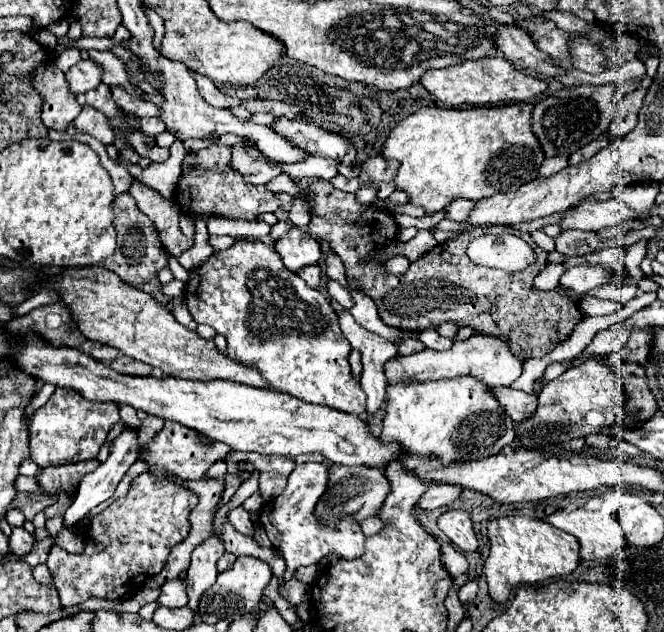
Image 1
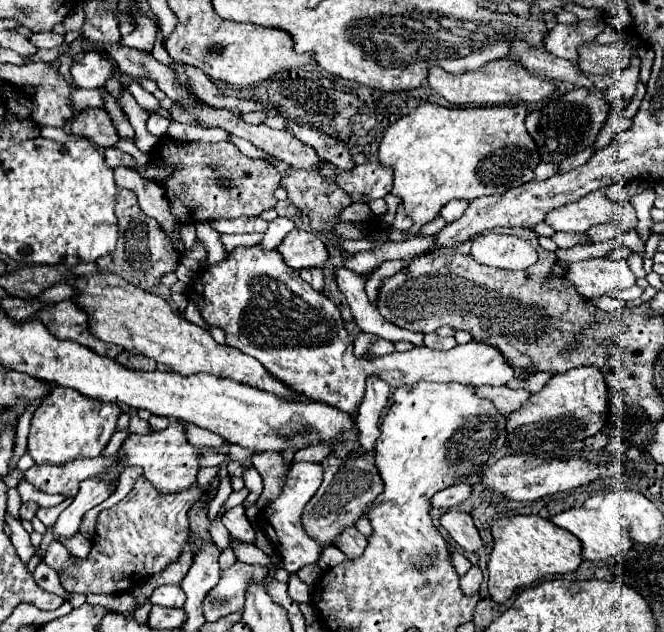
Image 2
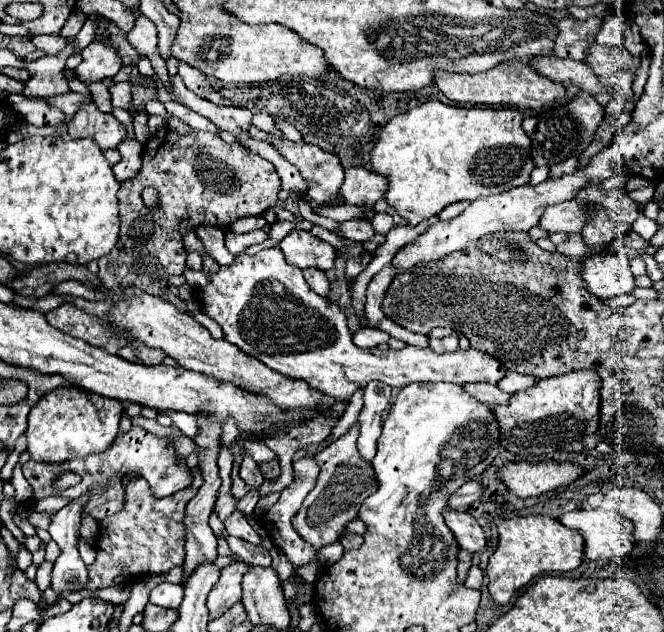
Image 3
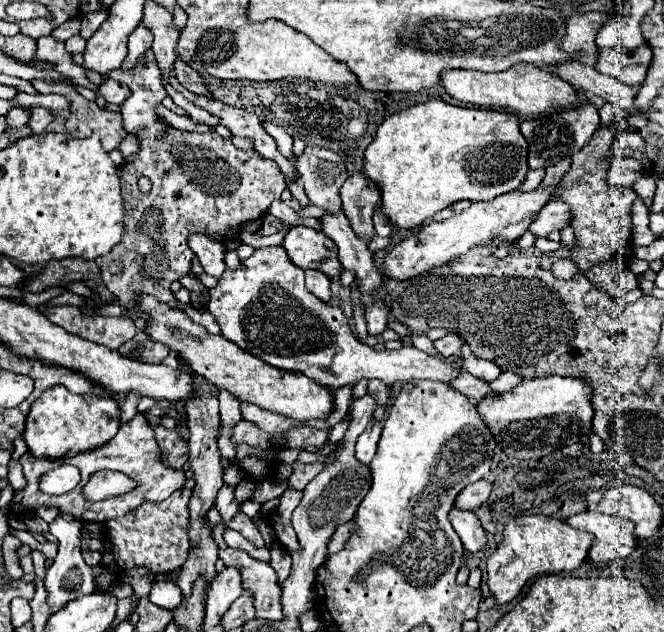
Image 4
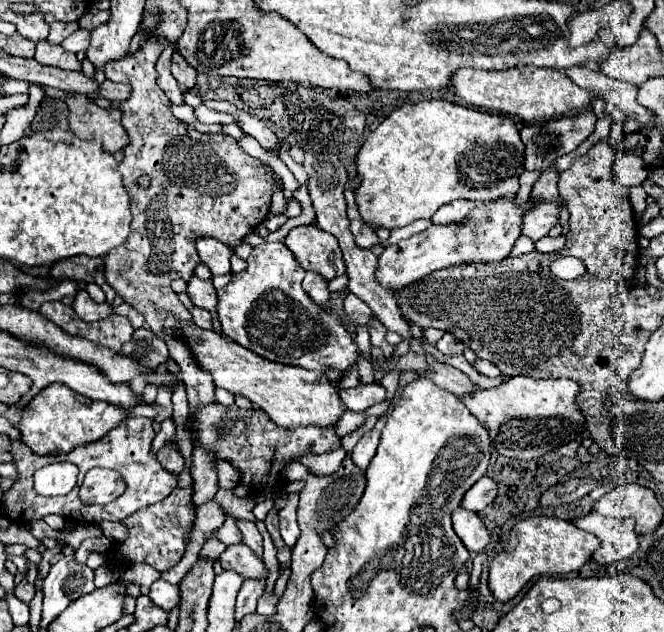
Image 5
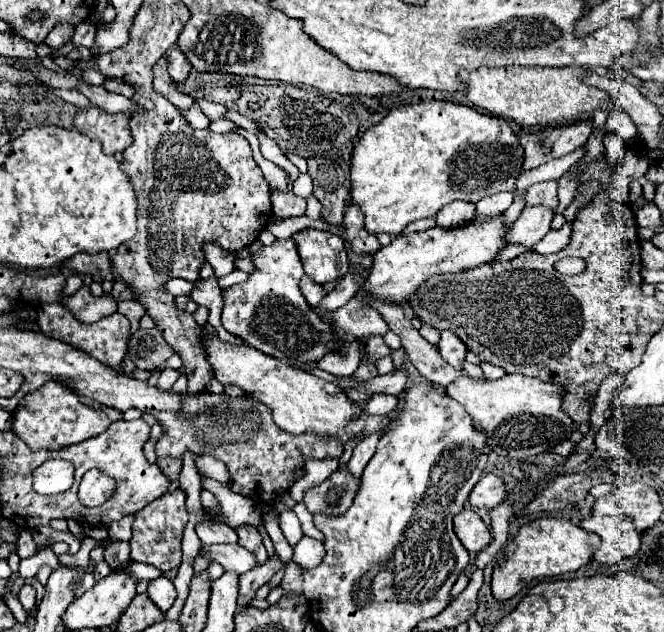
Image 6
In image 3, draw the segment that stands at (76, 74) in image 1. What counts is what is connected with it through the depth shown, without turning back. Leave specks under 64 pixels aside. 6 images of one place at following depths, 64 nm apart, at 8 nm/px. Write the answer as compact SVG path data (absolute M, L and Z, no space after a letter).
M108 32L102 34L100 40L92 40L84 50L82 50L82 64L76 68L76 74L82 82L96 82L102 78L112 78L120 66L122 58L114 46L108 46L104 42L108 40Z

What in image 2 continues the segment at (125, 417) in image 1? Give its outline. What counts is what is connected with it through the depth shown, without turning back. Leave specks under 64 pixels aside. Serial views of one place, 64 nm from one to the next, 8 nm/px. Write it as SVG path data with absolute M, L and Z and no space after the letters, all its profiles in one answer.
M132 410L132 418L130 418L128 432L140 432L140 434L146 434L146 432L150 432L150 430L152 430L152 428L150 428L150 424L148 424L146 420L138 418L138 416L136 416L136 412Z

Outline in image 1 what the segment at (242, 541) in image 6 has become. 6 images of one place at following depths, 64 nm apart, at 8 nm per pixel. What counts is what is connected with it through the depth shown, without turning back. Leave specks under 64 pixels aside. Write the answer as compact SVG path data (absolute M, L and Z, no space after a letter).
M242 506L230 510L228 522L230 522L240 534L244 534L244 536L252 536L252 534L254 534L254 526L252 526L252 522L250 522L250 516L248 516L248 512L246 512Z

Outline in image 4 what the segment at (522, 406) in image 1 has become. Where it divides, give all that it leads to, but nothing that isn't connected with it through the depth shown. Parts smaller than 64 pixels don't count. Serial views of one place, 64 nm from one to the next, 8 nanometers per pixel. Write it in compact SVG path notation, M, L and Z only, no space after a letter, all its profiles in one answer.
M460 372L454 380L450 380L450 382L446 382L446 384L452 386L456 392L464 394L468 400L472 398L474 402L476 402L476 400L482 400L484 396L494 396L494 392L488 388L488 384L486 384L484 380L474 378L472 374Z

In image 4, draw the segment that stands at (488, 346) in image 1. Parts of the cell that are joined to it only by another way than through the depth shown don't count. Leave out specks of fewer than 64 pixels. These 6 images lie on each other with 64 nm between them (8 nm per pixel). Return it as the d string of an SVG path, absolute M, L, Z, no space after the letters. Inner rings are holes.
M268 246L268 248L258 248L254 254L246 260L242 260L242 266L238 270L226 270L218 282L216 288L210 290L210 304L206 306L212 316L216 318L218 326L222 328L222 336L228 338L230 342L238 344L242 350L258 356L260 360L282 368L290 372L302 372L308 374L312 380L328 386L328 388L338 388L344 384L356 384L360 378L382 378L386 384L396 384L396 382L408 382L416 378L426 378L426 380L442 380L448 382L458 374L458 368L428 356L426 352L408 346L400 350L382 350L374 352L370 346L362 344L350 330L346 316L342 314L340 308L332 308L318 300L314 294L310 294L304 288L304 270L292 264L288 258L286 250L282 246ZM470 356L470 358L464 358L462 360L462 366L466 372L470 372L472 376L480 378L480 380L494 380L500 376L500 368L496 364L492 364L490 360L480 360L476 356Z

